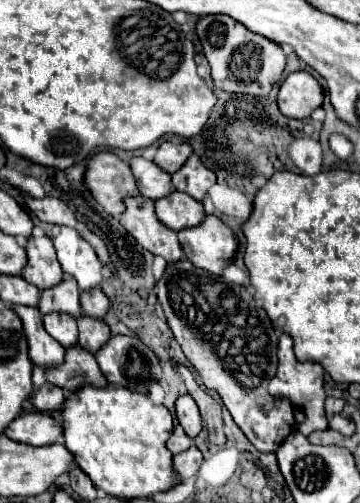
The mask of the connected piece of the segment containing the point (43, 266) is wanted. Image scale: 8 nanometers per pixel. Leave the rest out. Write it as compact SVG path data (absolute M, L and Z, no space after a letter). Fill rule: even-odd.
M29 237L27 239L27 265L25 271L21 271L21 277L37 289L53 287L63 279L63 271L59 267L53 243L49 237Z

